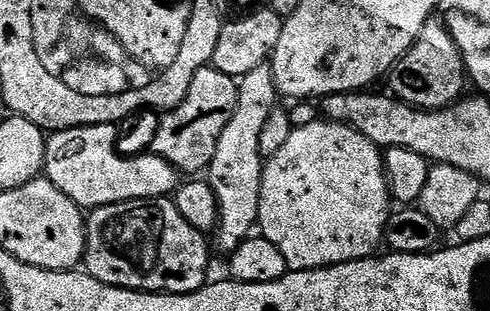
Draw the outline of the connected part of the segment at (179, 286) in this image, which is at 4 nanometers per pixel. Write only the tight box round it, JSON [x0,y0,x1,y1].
[83,197,209,293]

